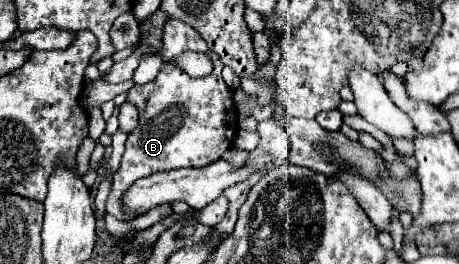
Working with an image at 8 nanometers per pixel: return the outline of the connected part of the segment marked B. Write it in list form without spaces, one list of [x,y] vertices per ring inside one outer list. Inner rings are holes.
[[[169,19],[165,23],[161,51],[157,51],[157,55],[165,61],[165,67],[161,67],[159,75],[151,83],[137,85],[127,91],[129,103],[133,103],[139,111],[139,127],[127,137],[121,167],[113,177],[113,191],[107,199],[107,213],[115,215],[117,219],[123,219],[121,195],[133,181],[157,171],[171,171],[181,167],[205,167],[205,163],[215,163],[231,147],[237,133],[233,91],[225,85],[221,77],[223,63],[191,25],[185,25],[177,19]],[[189,49],[207,53],[211,57],[213,61],[211,75],[191,79],[181,69],[169,65],[169,61],[175,55]]]

